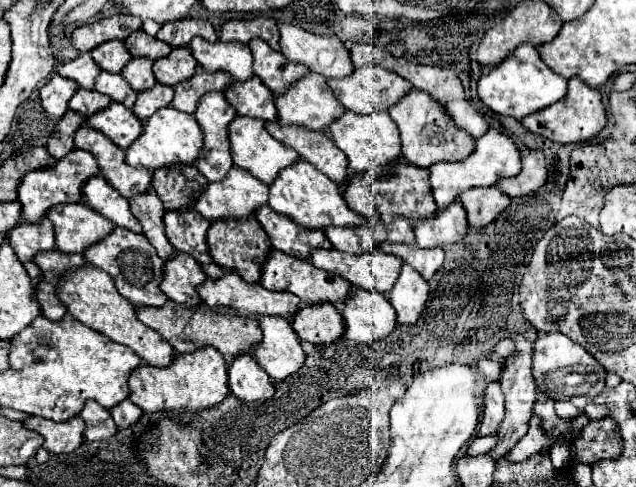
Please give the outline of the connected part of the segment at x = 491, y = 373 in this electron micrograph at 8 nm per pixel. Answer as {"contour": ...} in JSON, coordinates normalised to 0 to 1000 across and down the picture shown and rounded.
{"contour":[[[758,735],[750,739],[748,752],[755,766],[764,772],[770,784],[783,782],[789,764],[789,749],[772,737]]]}

